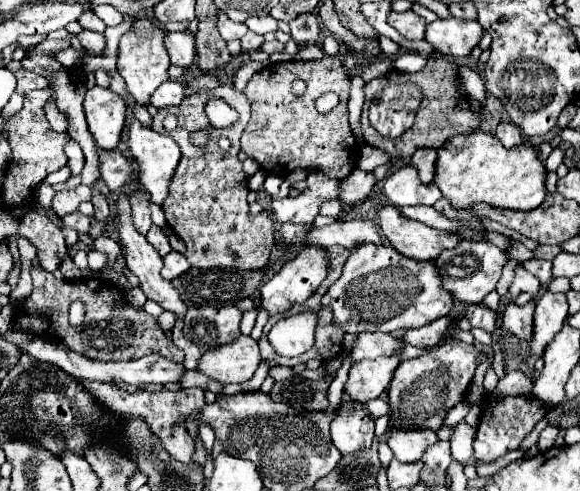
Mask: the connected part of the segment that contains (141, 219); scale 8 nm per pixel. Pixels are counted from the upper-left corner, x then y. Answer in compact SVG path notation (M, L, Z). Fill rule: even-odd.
M137 191L131 199L131 219L135 229L141 235L147 235L151 227L151 209L149 209L149 195L145 191Z

